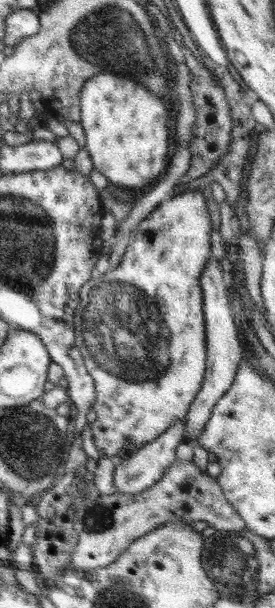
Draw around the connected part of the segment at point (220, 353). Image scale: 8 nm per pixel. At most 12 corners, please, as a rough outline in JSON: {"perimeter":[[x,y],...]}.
{"perimeter":[[211,256],[203,292],[206,370],[186,415],[190,443],[231,387],[242,361],[222,262]]}

